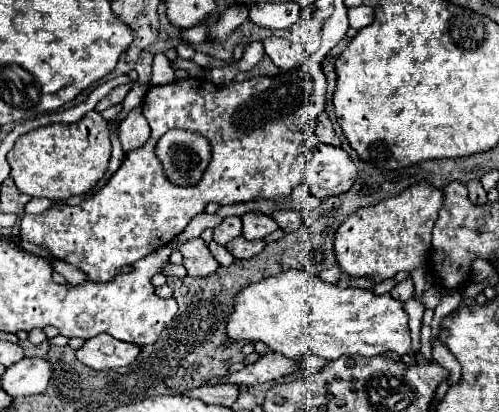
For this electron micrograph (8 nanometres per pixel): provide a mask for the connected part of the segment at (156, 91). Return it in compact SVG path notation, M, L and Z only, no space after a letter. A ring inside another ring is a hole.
M307 56L307 62L305 62L303 66L297 66L297 68L293 68L293 70L289 70L289 76L287 76L287 72L279 72L277 76L255 76L255 78L249 78L249 80L231 80L229 84L221 84L221 86L219 86L219 84L213 84L213 82L207 80L207 78L187 78L187 80L175 80L175 82L163 84L163 86L151 86L151 88L147 90L145 98L143 98L143 114L145 114L145 118L147 118L147 122L149 122L149 126L151 126L151 136L149 136L149 140L147 140L139 150L125 152L125 160L123 160L121 168L109 178L109 182L107 182L93 198L85 200L83 204L79 204L79 206L55 204L53 208L45 210L43 214L37 214L37 216L25 214L23 220L21 220L21 234L19 234L19 238L21 238L21 240L27 240L27 242L31 242L31 244L35 244L35 246L39 246L39 248L45 248L45 250L47 250L53 258L57 258L57 260L63 260L63 262L67 262L67 264L77 266L77 268L87 276L87 282L97 282L97 284L99 284L99 282L111 282L117 274L121 274L121 268L123 268L123 266L131 266L131 264L135 264L137 260L145 258L147 254L151 254L151 252L159 250L161 246L169 244L177 234L181 234L181 232L185 230L185 226L191 222L193 216L197 216L199 212L205 210L205 206L207 206L209 202L235 204L235 202L247 202L247 200L255 200L255 198L283 198L283 196L289 196L291 190L293 190L299 182L303 182L303 168L305 168L307 160L311 160L313 148L319 144L319 140L317 140L317 136L315 136L315 120L317 120L317 116L325 110L325 88L327 88L319 60L321 60L321 58L311 58L311 56ZM171 128L183 128L183 130L189 130L189 132L197 132L197 134L205 136L205 138L209 140L209 144L211 144L211 162L209 162L207 170L203 172L203 176L201 176L201 180L199 180L197 184L189 184L189 186L177 186L177 184L173 184L173 182L165 176L161 160L155 156L155 144L157 144L157 140L159 140L167 130L171 130Z

